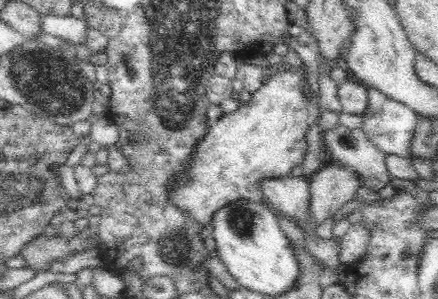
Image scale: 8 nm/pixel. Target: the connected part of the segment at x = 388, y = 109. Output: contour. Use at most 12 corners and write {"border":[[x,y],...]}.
{"border":[[368,88],[361,129],[386,156],[410,157],[417,114]]}

